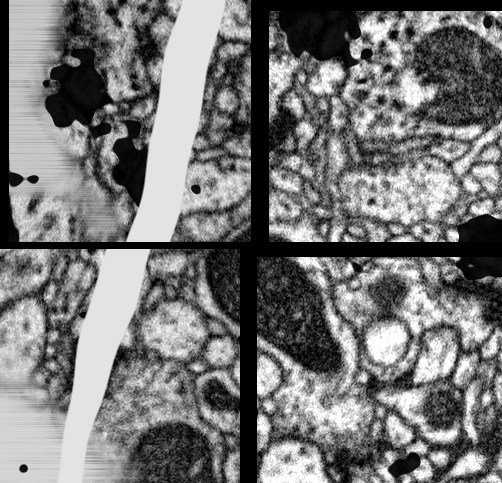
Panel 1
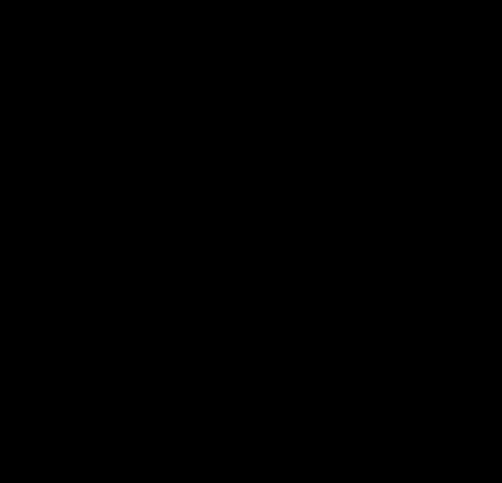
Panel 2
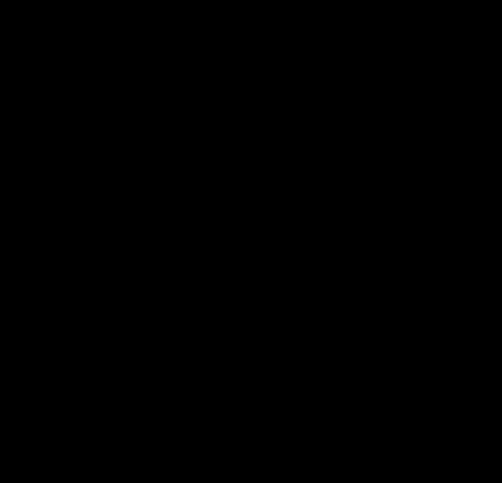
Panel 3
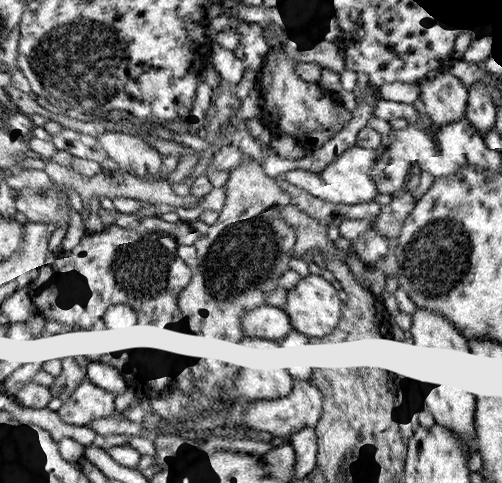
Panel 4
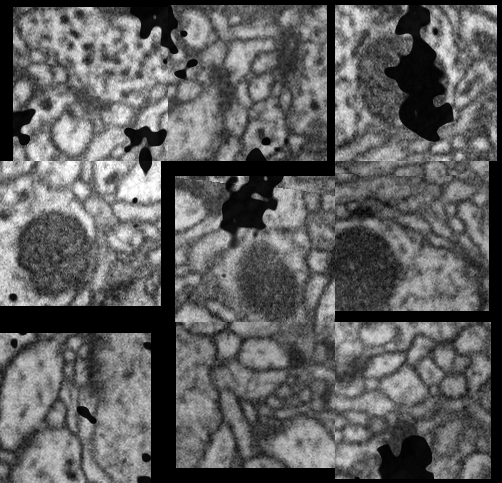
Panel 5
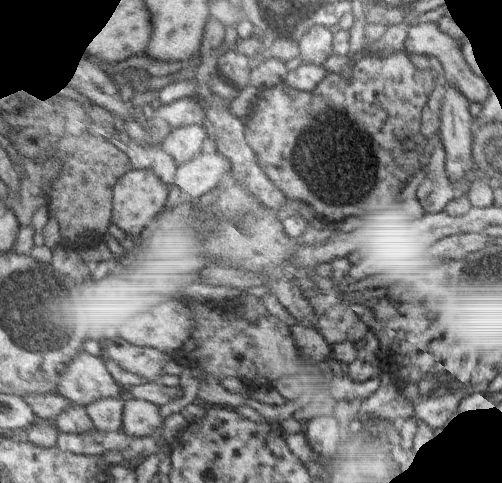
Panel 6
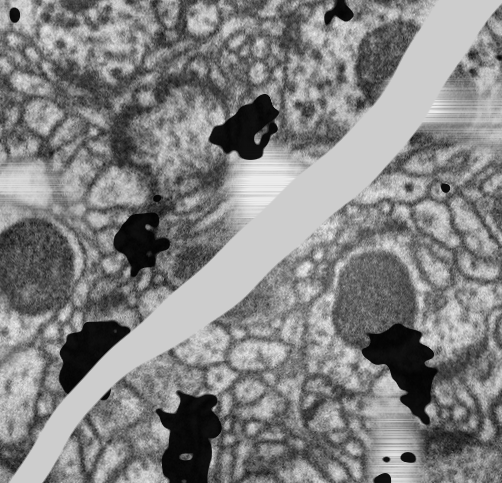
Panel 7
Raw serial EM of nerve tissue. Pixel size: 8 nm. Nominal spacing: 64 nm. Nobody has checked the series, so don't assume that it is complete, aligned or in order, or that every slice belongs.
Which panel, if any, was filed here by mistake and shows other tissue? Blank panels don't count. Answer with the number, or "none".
none

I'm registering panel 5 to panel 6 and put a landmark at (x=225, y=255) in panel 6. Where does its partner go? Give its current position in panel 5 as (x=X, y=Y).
(x=252, y=245)

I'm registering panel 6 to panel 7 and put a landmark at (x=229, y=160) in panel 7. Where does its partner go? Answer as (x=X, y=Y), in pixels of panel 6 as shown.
(x=265, y=302)

